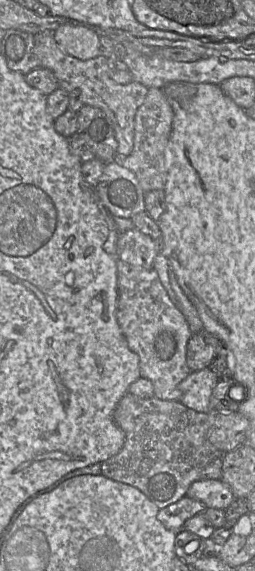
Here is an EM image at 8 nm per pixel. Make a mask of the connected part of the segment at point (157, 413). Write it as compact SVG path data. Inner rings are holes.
M126 393L114 409L113 421L124 432L125 441L117 454L101 462L101 474L139 489L159 509L186 496L190 485L195 481L221 480L225 453L216 449L207 439L211 412L195 411L179 401L161 400L156 397L143 399Z

